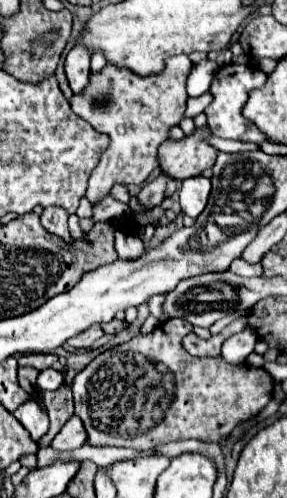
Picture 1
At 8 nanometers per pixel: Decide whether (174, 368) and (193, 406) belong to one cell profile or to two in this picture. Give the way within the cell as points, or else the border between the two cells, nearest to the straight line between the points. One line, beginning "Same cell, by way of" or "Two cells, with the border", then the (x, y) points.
Same cell, by way of (183, 386)

